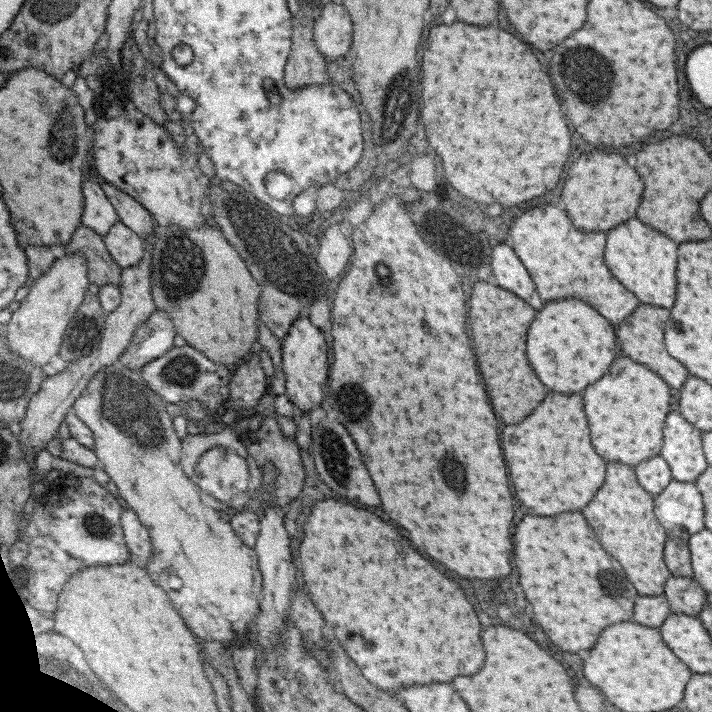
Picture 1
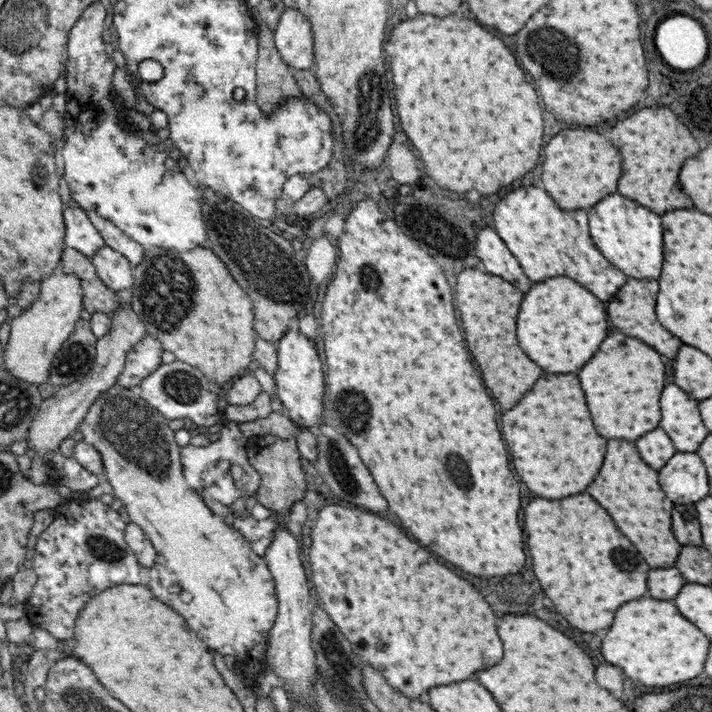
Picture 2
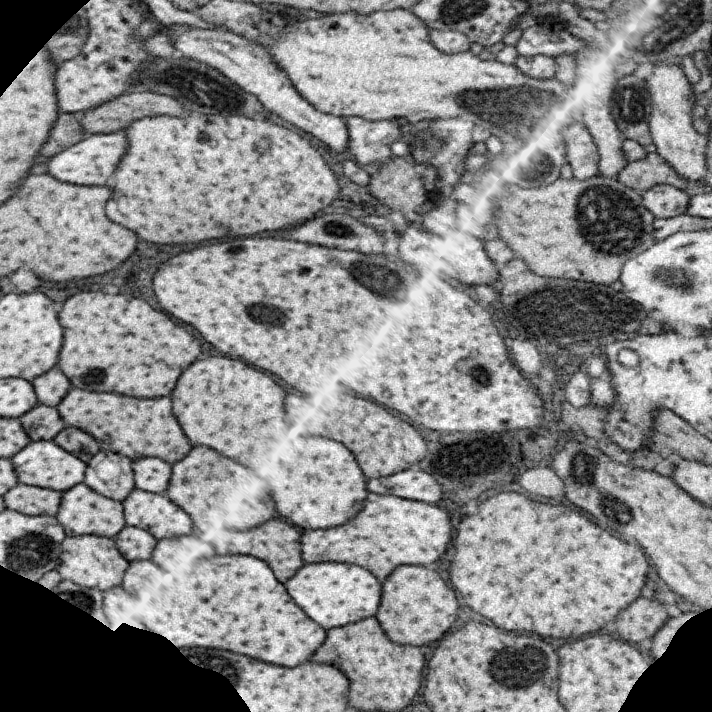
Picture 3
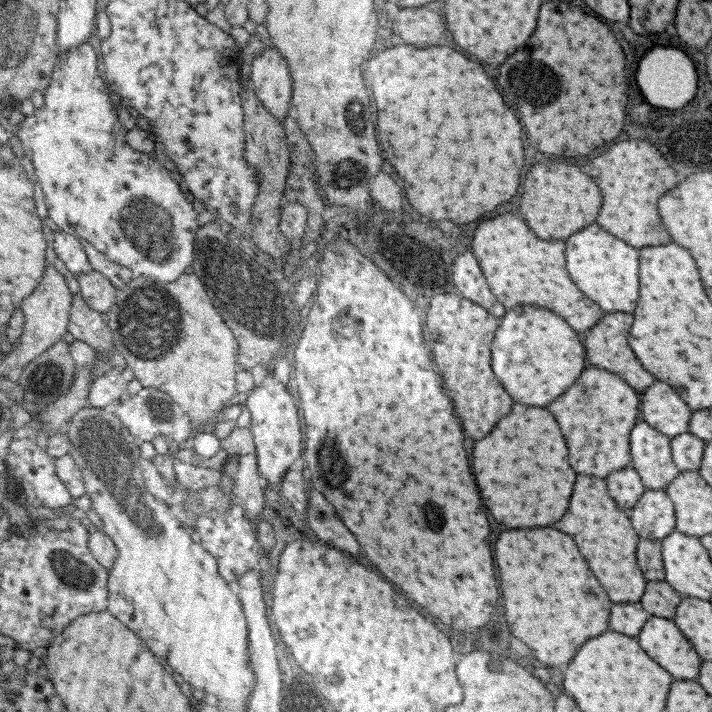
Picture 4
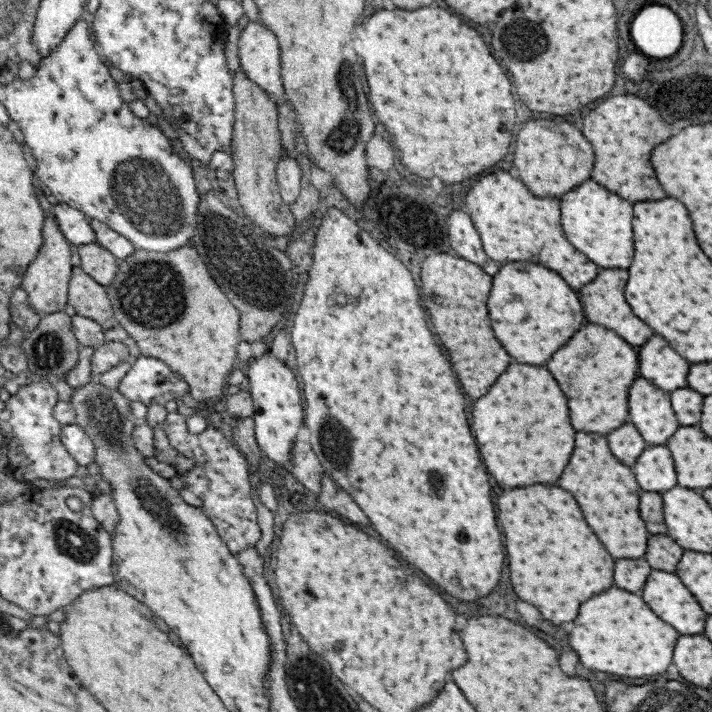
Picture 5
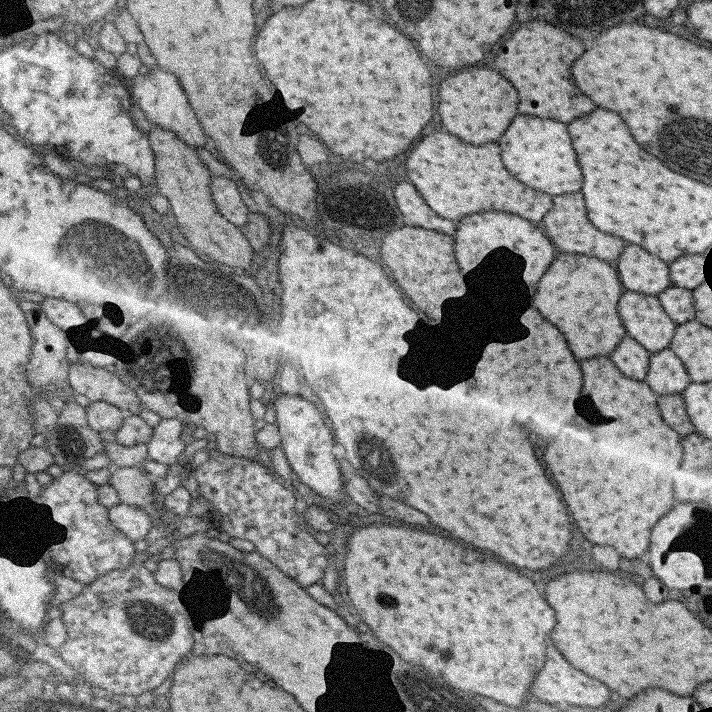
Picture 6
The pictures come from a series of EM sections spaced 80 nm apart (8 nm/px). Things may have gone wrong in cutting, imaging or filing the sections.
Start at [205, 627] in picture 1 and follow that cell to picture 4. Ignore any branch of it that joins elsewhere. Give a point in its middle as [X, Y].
[166, 587]

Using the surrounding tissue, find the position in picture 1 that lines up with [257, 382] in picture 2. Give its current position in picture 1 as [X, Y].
[261, 375]

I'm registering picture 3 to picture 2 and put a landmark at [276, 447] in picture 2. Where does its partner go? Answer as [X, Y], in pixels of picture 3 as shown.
[418, 204]

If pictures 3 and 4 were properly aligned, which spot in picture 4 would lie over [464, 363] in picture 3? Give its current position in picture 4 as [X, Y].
[349, 329]

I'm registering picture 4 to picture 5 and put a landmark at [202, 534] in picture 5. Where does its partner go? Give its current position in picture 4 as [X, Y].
[199, 567]

